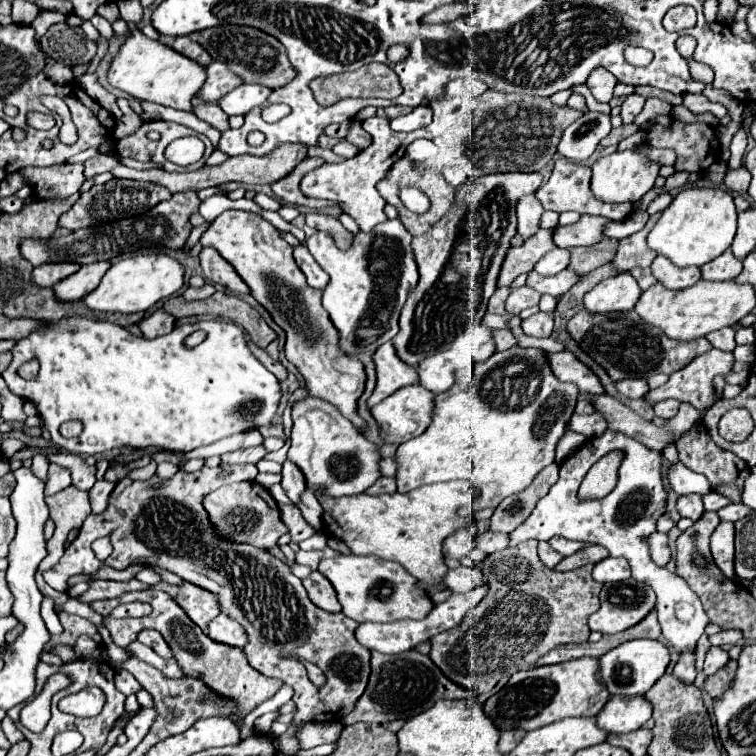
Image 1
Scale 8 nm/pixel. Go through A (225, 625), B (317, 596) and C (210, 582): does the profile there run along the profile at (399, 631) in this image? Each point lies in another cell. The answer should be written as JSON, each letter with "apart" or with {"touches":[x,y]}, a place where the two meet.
{"A":"apart","B":"apart","C":{"touches":[358,641]}}

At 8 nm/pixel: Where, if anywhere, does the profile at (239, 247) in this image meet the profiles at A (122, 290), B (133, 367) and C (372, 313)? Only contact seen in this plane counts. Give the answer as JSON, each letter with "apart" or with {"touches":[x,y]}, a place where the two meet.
{"A":"apart","B":"apart","C":{"touches":[334,327]}}

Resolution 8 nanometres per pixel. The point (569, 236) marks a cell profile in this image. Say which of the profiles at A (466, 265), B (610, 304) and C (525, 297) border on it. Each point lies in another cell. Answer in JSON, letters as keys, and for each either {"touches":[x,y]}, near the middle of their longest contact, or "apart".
{"A":"apart","B":"apart","C":"apart"}

